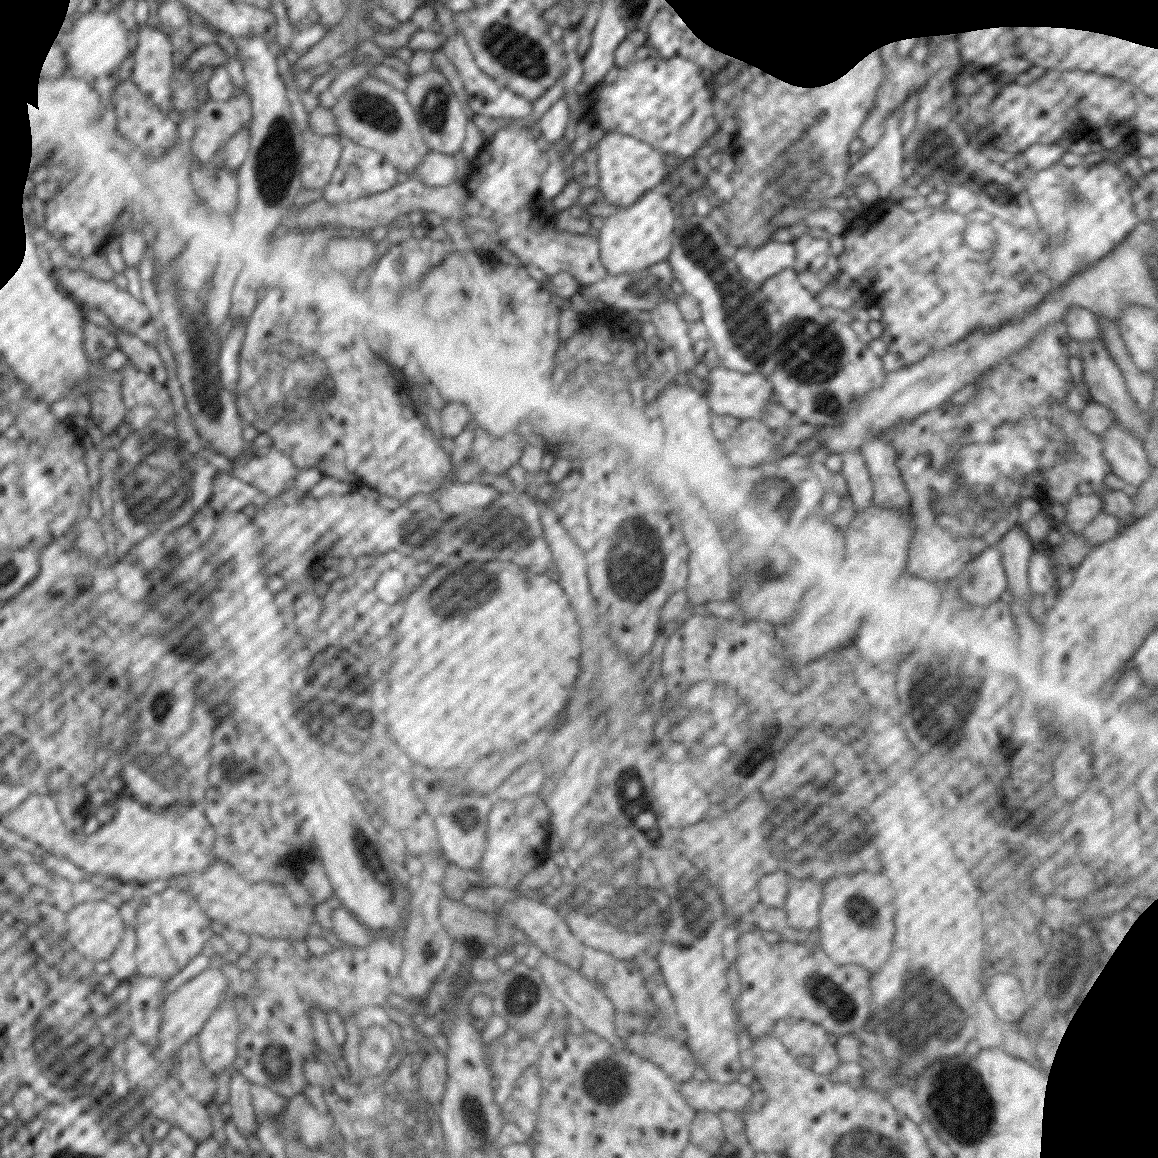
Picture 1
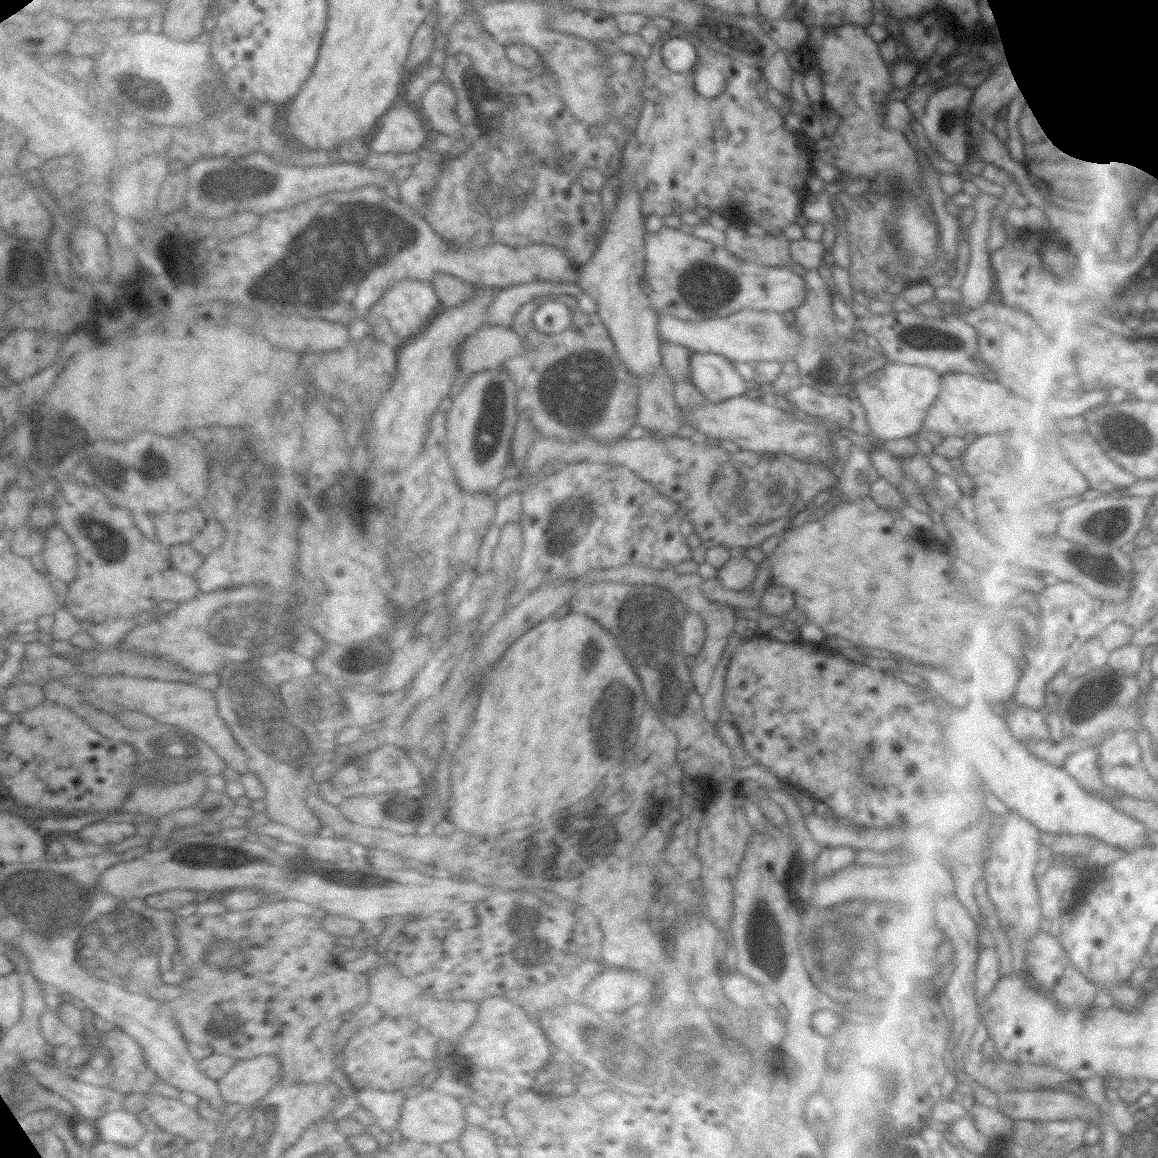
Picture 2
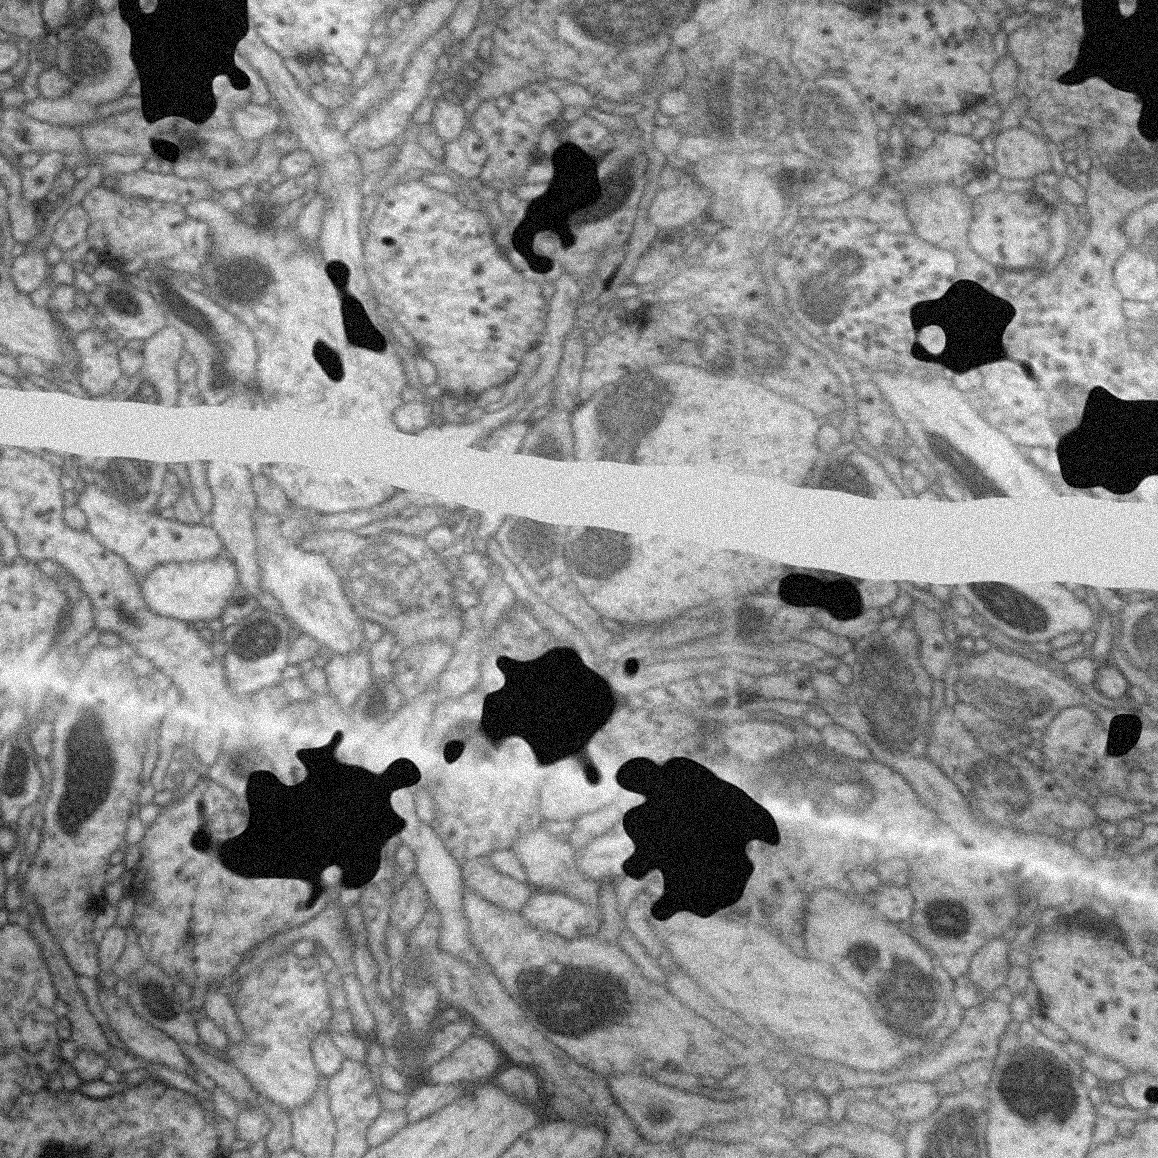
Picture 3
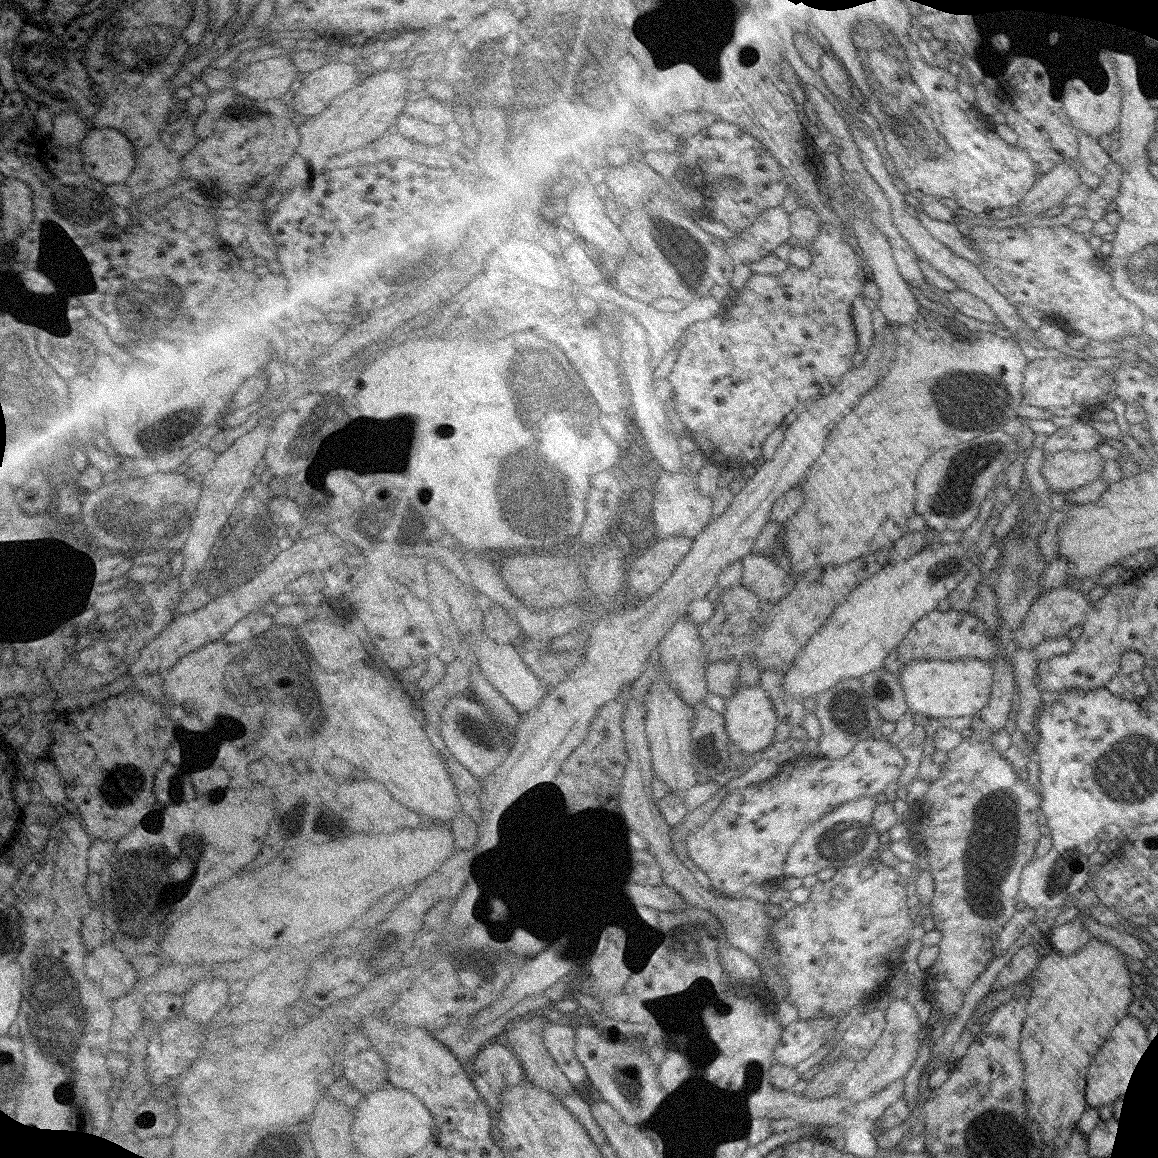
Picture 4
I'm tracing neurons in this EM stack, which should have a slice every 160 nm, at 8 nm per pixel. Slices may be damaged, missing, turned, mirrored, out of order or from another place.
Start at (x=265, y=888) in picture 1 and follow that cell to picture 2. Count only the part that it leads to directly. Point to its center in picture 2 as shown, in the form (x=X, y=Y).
(x=396, y=999)

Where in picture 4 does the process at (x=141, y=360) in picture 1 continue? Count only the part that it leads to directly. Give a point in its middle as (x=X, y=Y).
(x=770, y=230)

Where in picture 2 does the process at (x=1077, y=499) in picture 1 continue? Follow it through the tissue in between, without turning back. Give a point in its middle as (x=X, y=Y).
(x=436, y=106)

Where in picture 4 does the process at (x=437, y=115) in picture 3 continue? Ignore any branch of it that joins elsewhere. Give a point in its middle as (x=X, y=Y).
(x=803, y=224)

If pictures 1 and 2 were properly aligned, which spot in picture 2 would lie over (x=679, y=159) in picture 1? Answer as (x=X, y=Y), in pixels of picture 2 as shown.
(x=943, y=343)

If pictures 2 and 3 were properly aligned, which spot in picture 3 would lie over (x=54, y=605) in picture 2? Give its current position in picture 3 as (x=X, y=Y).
(x=1026, y=903)

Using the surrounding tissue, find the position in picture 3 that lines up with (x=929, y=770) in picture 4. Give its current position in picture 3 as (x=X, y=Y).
(x=163, y=676)

